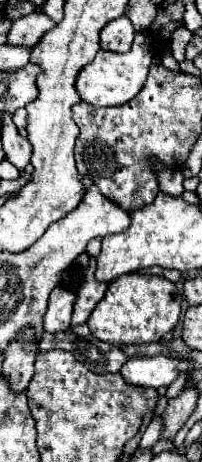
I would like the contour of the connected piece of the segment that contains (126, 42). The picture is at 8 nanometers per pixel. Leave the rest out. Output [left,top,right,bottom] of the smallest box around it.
[100,17,134,53]

